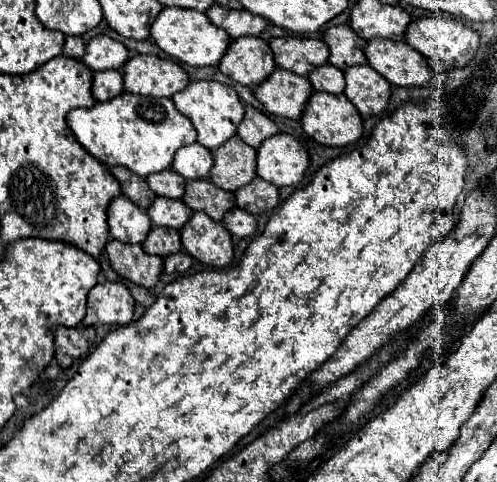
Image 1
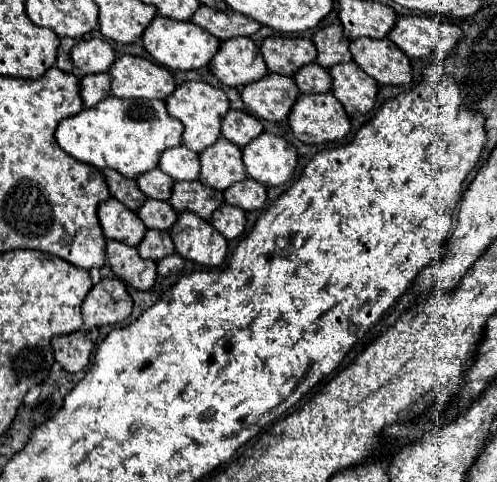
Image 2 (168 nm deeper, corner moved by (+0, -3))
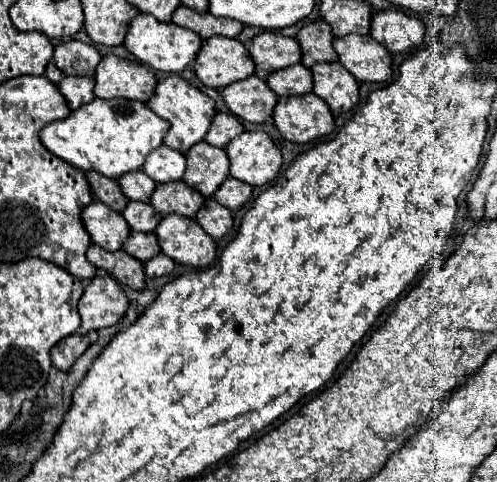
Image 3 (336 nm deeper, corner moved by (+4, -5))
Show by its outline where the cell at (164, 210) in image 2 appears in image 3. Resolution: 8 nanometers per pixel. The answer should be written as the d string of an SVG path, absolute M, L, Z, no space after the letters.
M129 202L123 212L123 218L135 232L153 232L163 216L145 202Z

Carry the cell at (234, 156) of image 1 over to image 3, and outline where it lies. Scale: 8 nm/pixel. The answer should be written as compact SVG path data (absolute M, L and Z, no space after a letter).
M199 142L185 154L185 158L187 170L183 174L183 182L207 198L211 198L229 178L229 158L223 148Z

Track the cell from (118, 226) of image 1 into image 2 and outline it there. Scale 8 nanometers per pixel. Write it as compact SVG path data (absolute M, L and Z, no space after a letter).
M113 198L99 204L97 216L105 238L123 242L127 246L137 246L147 232L137 214Z

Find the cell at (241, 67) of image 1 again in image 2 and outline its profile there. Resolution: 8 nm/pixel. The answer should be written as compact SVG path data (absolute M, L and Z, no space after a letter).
M229 38L221 42L217 54L209 62L209 70L221 84L241 88L267 74L259 46L251 38Z

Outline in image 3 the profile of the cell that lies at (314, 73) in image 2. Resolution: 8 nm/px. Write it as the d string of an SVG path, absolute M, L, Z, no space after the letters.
M295 64L273 72L267 76L267 84L275 90L277 96L295 96L295 94L309 94L313 90L311 70L303 64Z

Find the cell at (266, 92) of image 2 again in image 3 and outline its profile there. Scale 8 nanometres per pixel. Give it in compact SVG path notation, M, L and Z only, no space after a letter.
M249 76L225 86L221 96L227 108L247 122L267 122L277 102L275 92L267 88L267 80L259 76Z

